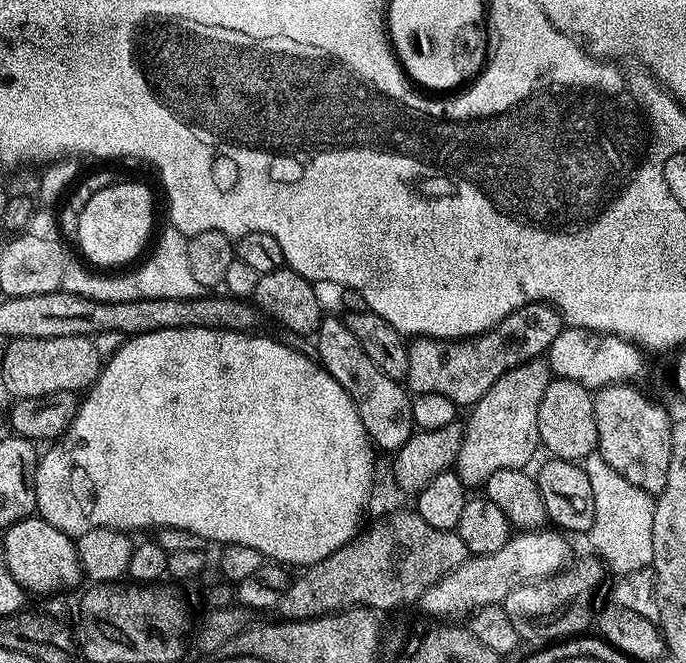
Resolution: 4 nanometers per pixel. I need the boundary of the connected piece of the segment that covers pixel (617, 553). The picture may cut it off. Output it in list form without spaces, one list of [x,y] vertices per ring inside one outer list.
[[[598,452],[588,455],[582,467],[593,487],[595,506],[595,520],[588,539],[600,554],[599,559],[618,576],[649,567],[653,560],[653,497],[631,486]]]

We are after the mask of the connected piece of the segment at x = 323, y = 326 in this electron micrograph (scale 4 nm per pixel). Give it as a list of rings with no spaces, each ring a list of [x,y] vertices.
[[[325,315],[314,333],[314,341],[318,348],[319,363],[350,394],[354,406],[358,410],[358,418],[362,418],[362,426],[369,440],[377,449],[386,448],[395,453],[412,437],[412,396],[403,383],[387,376],[374,362],[370,362],[370,354],[362,350],[362,342],[354,338],[347,319]]]

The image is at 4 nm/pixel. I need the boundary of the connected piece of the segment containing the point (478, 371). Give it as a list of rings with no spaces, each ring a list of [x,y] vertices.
[[[533,302],[514,310],[505,320],[498,322],[490,331],[483,332],[481,336],[462,340],[413,339],[408,344],[410,366],[406,377],[407,387],[413,393],[443,394],[445,398],[450,398],[450,402],[454,402],[458,406],[477,404],[486,394],[486,390],[490,390],[490,386],[494,386],[494,382],[498,378],[502,378],[502,374],[506,374],[508,368],[518,366],[527,360],[543,357],[554,342],[554,338],[558,338],[558,334],[565,326],[559,308],[547,302]]]

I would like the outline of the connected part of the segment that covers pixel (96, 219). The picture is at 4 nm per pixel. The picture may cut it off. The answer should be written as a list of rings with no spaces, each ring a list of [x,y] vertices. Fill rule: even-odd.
[[[119,182],[98,190],[93,197],[87,197],[84,202],[84,209],[76,220],[76,240],[84,251],[83,259],[89,265],[131,265],[131,260],[144,247],[149,247],[150,237],[153,235],[152,192],[146,185]]]

